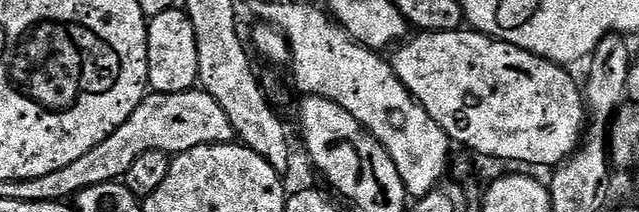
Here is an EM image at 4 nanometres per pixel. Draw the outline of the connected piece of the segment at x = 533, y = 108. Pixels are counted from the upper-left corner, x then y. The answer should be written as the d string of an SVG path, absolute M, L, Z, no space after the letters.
M474 30L419 32L402 41L394 52L389 61L397 78L456 145L464 144L479 156L536 164L546 170L568 160L579 147L585 131L585 100L564 65Z

